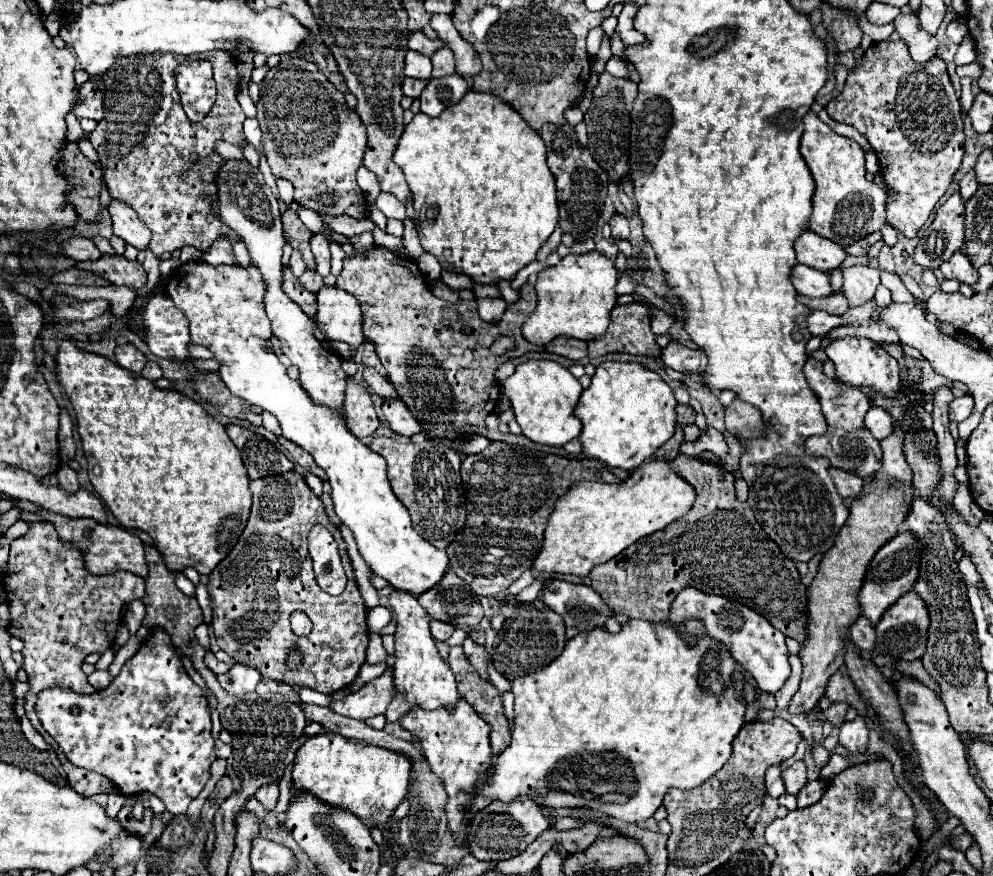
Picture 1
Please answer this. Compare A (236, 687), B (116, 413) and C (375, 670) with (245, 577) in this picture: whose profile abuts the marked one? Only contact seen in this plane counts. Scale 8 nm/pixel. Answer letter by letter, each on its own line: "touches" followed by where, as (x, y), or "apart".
A: touches (250, 667)
B: touches (242, 530)
C: touches (359, 668)

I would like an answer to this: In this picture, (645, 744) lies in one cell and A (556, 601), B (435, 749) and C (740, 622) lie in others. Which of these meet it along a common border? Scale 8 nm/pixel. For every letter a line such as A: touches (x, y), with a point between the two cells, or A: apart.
A: touches (592, 628)
B: touches (474, 784)
C: touches (708, 635)

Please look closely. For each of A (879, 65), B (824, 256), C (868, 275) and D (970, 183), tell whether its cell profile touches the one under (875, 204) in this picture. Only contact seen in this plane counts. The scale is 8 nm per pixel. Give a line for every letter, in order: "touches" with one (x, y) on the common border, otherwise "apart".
A: touches (885, 210)
B: touches (826, 238)
C: apart
D: apart

